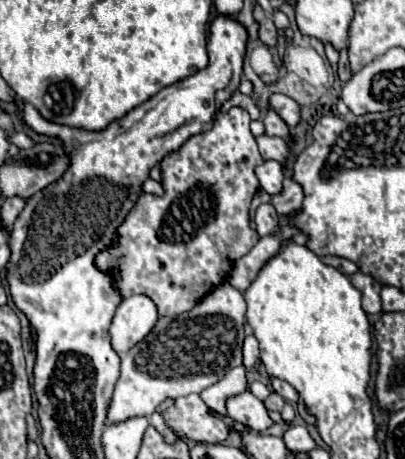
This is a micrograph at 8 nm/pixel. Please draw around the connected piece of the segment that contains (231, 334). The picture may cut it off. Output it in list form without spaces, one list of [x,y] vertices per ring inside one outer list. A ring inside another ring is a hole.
[[[224,282],[200,300],[190,312],[158,318],[152,332],[122,356],[122,372],[114,388],[108,420],[122,422],[130,416],[150,416],[164,400],[202,392],[216,384],[224,374],[242,364],[244,340],[244,296]]]

